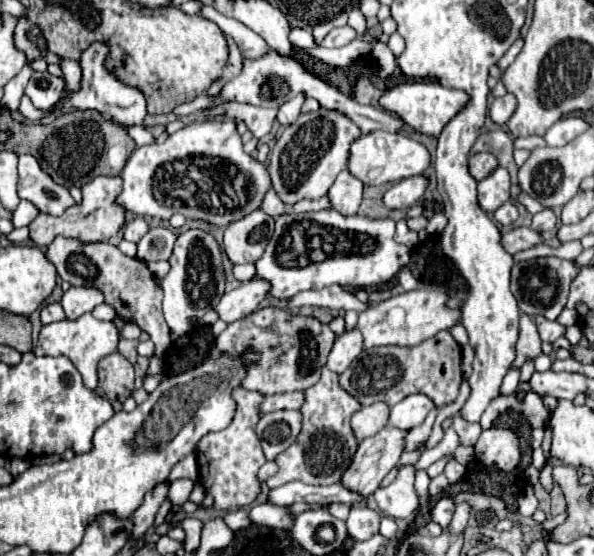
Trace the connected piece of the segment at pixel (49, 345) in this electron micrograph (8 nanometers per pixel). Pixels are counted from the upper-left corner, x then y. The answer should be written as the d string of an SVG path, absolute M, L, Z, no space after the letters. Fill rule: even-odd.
M90 312L76 318L76 320L62 320L62 322L54 322L54 324L46 324L40 330L40 338L38 344L34 348L34 352L38 356L68 356L74 366L80 370L84 384L94 390L98 386L98 378L96 378L96 368L98 368L98 360L116 352L118 350L118 342L120 342L120 332L112 322L102 322L96 320Z

